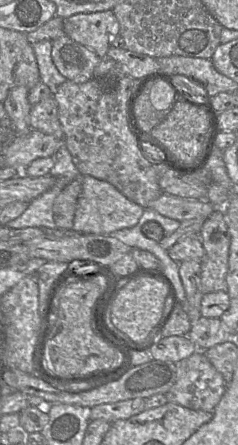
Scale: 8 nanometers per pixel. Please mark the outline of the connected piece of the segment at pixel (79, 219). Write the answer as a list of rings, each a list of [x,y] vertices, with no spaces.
[[[81,175],[81,183],[73,231],[81,234],[112,235],[117,230],[134,227],[139,222],[144,208],[128,199],[112,184],[89,175]]]

